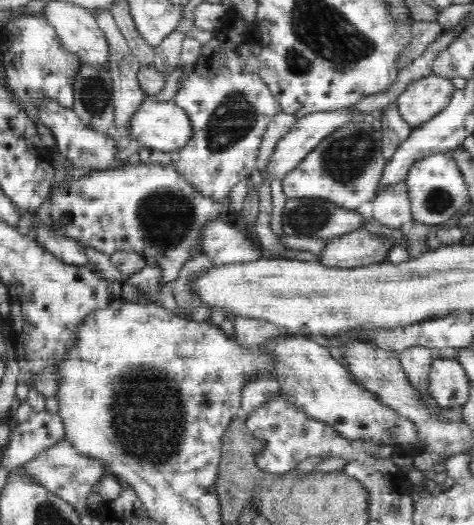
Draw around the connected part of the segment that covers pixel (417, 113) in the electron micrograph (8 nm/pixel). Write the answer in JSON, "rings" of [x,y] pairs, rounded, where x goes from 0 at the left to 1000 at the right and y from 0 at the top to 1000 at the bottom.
{"rings":[[[907,141],[880,150],[835,190],[842,217],[876,246],[930,215],[960,173],[947,149]]]}

